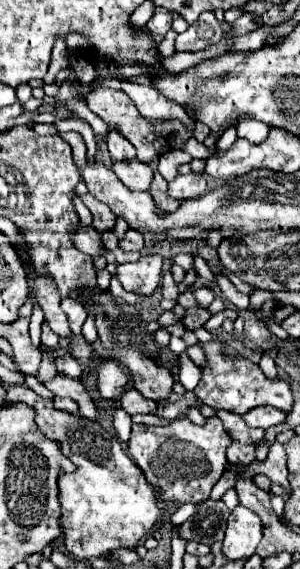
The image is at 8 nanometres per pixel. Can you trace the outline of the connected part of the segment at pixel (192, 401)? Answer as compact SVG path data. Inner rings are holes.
M186 391L184 395L172 393L164 405L158 405L158 411L155 415L160 418L174 420L178 416L188 413L190 407L200 409L200 401L196 399L194 391Z

